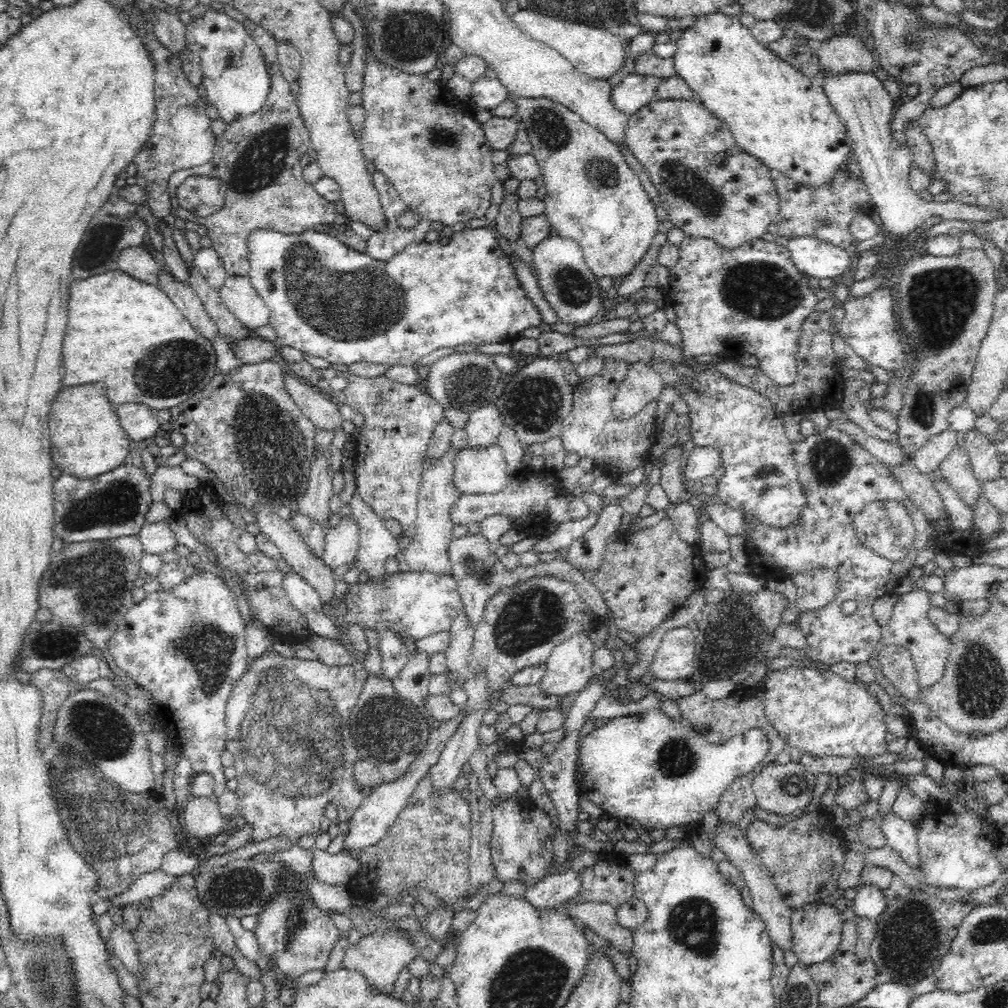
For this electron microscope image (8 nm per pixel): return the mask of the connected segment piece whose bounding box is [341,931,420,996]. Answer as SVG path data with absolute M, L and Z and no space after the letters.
M376 931L374 934L363 936L356 944L349 945L346 949L342 968L357 970L366 979L366 984L370 987L371 992L381 994L392 994L394 983L398 980L398 974L403 968L418 958L418 947L410 941L406 933L398 931Z

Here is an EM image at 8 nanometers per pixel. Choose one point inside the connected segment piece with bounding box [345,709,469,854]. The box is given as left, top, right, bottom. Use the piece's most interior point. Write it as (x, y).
(369, 823)

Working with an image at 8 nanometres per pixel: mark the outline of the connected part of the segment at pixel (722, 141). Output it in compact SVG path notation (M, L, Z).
M656 100L646 104L646 106L642 106L642 108L638 109L638 112L631 114L628 118L626 144L632 150L634 156L641 162L650 180L658 189L661 204L667 212L667 220L670 220L675 228L682 230L686 237L710 238L710 240L714 240L722 248L734 249L739 248L750 240L761 239L763 234L767 232L767 227L772 222L775 222L776 216L779 213L779 196L776 192L772 169L762 164L759 158L743 151L737 145L730 127L712 115L706 107L696 100Z

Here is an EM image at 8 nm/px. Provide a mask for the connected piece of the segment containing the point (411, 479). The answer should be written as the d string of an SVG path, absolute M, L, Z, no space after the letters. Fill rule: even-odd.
M326 368L315 369L304 383L330 395L330 398L338 404L351 406L364 416L364 424L360 436L356 439L354 449L355 491L384 521L390 519L398 521L402 525L401 539L409 540L414 536L416 521L418 521L417 502L421 483L421 460L427 451L427 444L432 438L434 429L441 422L442 416L445 416L445 408L432 400L420 385L401 384L386 376L358 377L349 371L338 373L331 368ZM333 377L344 377L348 380L348 386L340 392L331 391L329 381Z

